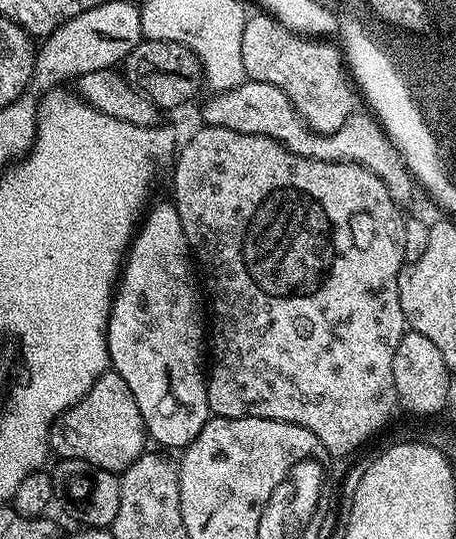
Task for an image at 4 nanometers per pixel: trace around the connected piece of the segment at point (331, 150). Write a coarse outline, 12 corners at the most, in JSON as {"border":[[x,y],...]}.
{"border":[[244,80],[205,102],[201,122],[267,136],[304,158],[354,162],[399,204],[413,173],[372,113],[330,134],[275,84]]}

